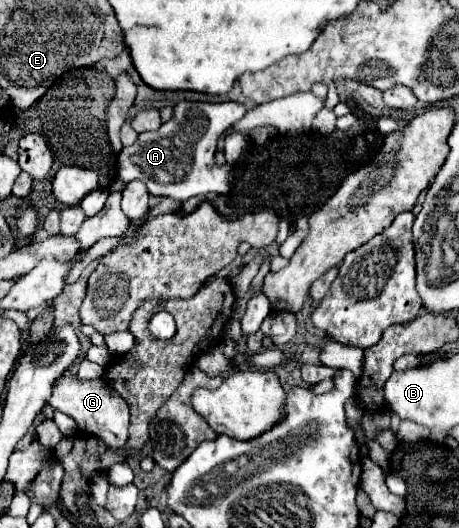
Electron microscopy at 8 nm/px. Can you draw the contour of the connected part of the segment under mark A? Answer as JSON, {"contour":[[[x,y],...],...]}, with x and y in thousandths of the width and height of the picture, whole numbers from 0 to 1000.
{"contour":[[[388,193],[370,231],[353,235],[340,250],[305,254],[292,277],[266,280],[257,295],[261,341],[309,341],[327,367],[366,371],[392,383],[453,364],[497,364],[505,318],[471,314],[466,288],[488,246],[519,231],[532,216],[536,205],[523,193]]]}

